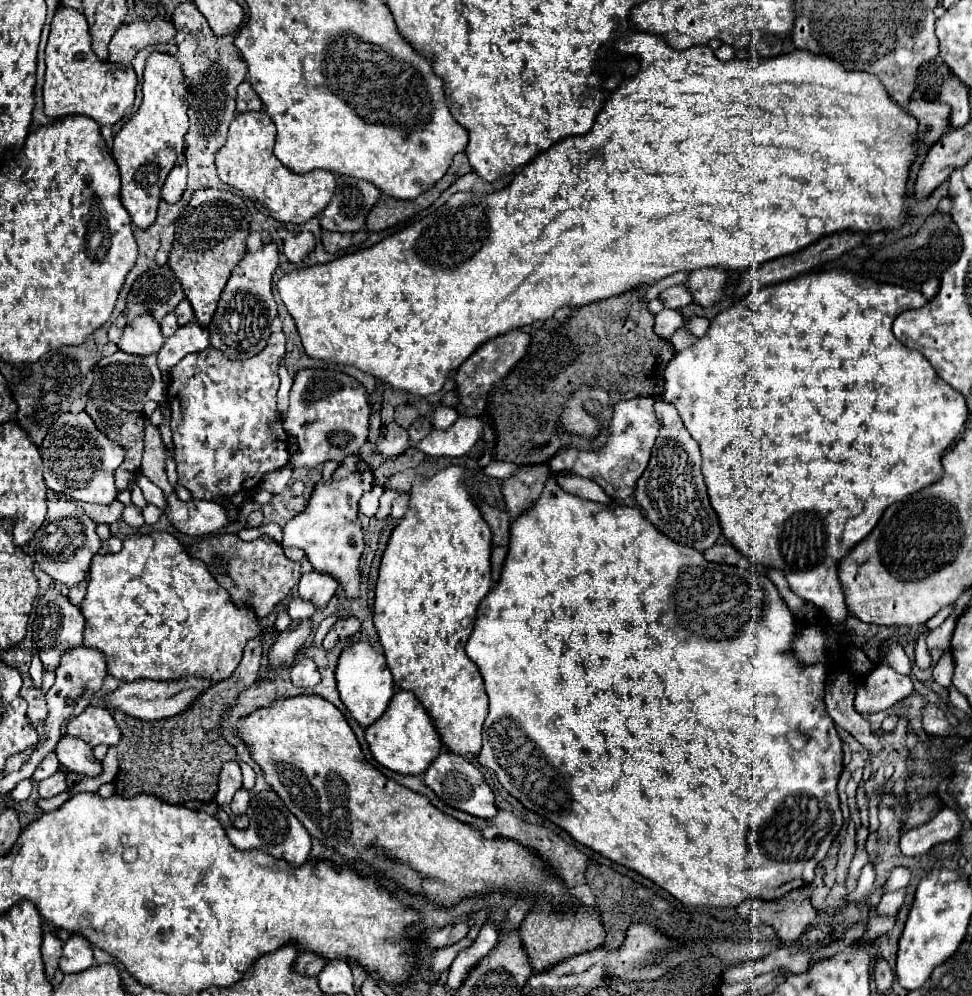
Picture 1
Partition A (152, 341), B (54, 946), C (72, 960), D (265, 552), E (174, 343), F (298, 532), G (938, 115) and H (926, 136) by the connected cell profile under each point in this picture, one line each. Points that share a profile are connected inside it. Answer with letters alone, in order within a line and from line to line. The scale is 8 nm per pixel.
A
B
C
D
E
F
G H

